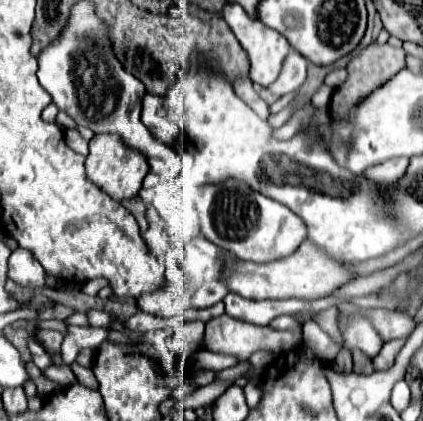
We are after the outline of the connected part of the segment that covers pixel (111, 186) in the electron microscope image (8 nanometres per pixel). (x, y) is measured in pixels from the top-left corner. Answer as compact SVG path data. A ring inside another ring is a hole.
M96 134L90 140L90 154L86 158L86 176L114 200L122 202L122 200L136 198L146 174L148 174L146 158L140 152L126 148L126 144L114 134Z

